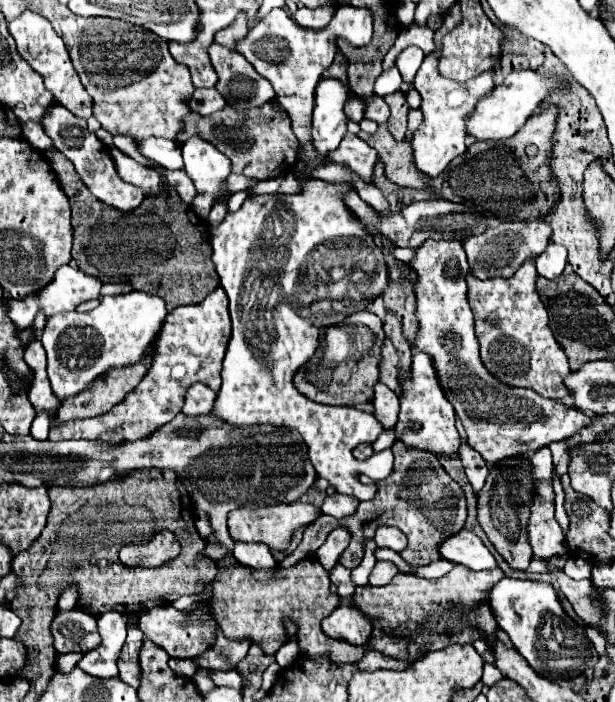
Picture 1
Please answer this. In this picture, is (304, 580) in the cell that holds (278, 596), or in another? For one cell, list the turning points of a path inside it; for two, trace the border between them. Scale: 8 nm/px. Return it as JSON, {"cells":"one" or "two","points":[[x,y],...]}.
{"cells":"one","points":[[290,584]]}

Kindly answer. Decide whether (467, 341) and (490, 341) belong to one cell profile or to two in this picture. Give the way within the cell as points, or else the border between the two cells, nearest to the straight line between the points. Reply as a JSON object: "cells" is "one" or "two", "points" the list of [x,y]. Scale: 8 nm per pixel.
{"cells":"two","points":[[468,302],[474,314],[475,332],[479,339],[481,360],[496,376],[496,379],[500,380]]}

